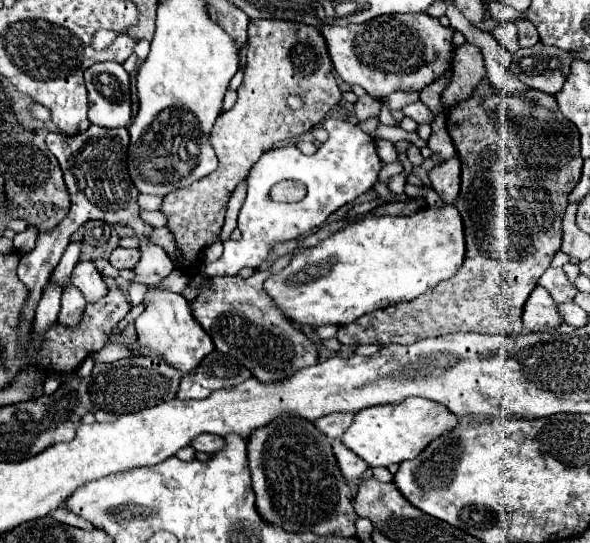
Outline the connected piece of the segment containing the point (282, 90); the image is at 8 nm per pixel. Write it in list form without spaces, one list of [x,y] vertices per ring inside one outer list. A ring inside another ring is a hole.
[[[255,19],[249,23],[249,43],[247,43],[247,63],[245,63],[245,77],[239,87],[239,99],[233,109],[221,113],[211,131],[211,145],[219,157],[219,167],[211,175],[195,181],[189,187],[177,189],[163,197],[159,211],[167,217],[167,229],[173,233],[177,241],[177,249],[181,251],[179,271],[187,277],[197,273],[197,267],[203,259],[203,251],[215,243],[223,221],[225,221],[225,207],[235,191],[235,187],[247,177],[249,169],[259,161],[259,157],[275,147],[277,143],[289,143],[301,137],[303,133],[311,131],[319,125],[327,111],[333,109],[341,101],[341,91],[331,71],[329,53],[325,49],[325,41],[319,29],[311,25],[297,25],[293,21],[277,21],[277,19]]]

